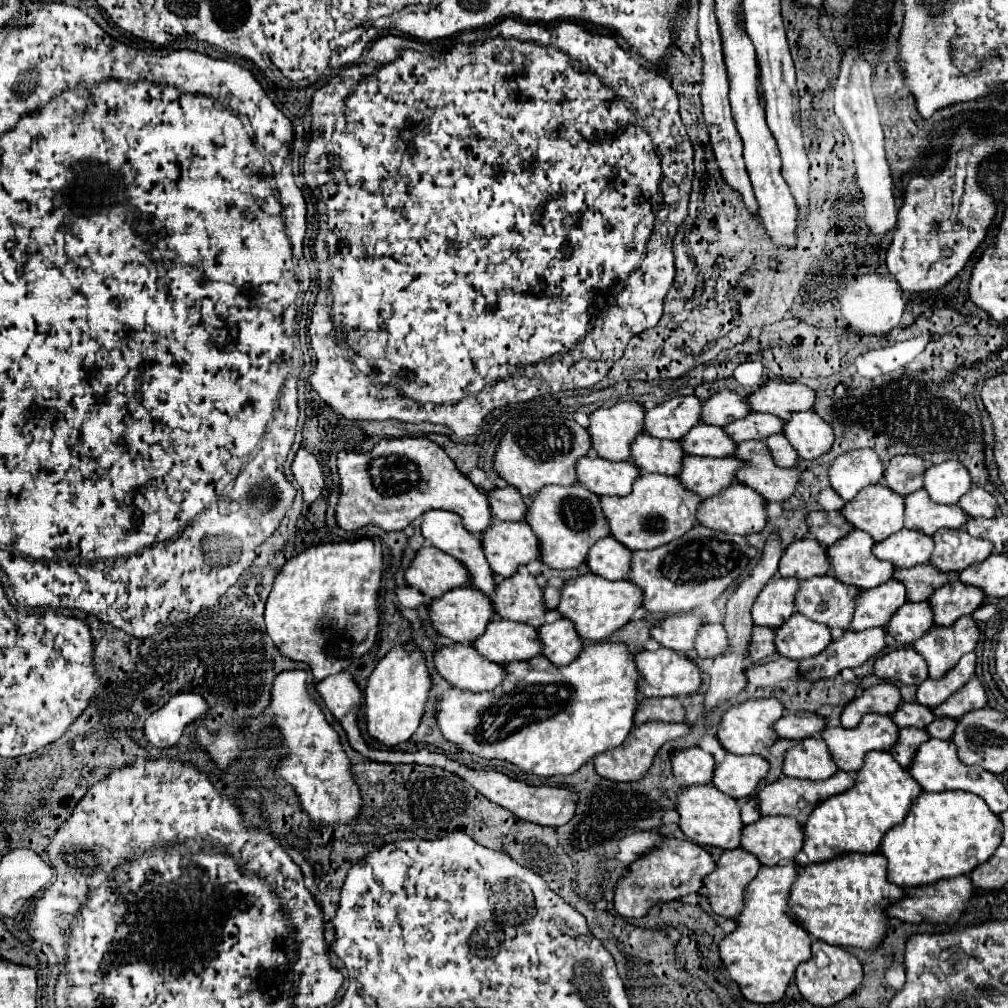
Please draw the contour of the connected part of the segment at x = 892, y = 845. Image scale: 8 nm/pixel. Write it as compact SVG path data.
M922 792L906 820L882 840L880 852L890 866L890 880L906 890L970 874L1000 846L1004 826L984 800L970 792Z

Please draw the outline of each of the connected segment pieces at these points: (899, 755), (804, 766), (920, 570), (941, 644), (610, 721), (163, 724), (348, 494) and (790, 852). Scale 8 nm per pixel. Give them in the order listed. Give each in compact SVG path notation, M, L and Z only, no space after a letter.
M902 728L900 730L900 738L896 742L896 746L892 748L892 754L894 758L904 766L908 768L920 748L920 744L928 742L930 740L930 734L926 730L916 730L916 728Z
M822 738L800 740L784 756L784 774L804 780L826 780L836 774L836 762Z
M920 564L914 568L896 568L894 578L906 586L906 598L910 602L924 602L936 588L956 580L958 572L942 572L932 564Z
M972 616L958 618L952 626L934 626L928 634L918 638L912 648L928 662L932 680L944 678L956 662L972 652L980 640L980 628Z
M600 642L588 646L576 662L562 668L556 668L546 656L530 658L528 662L512 662L512 666L504 668L508 670L508 678L500 688L496 686L496 690L474 694L452 688L438 700L438 726L452 744L482 758L508 760L524 772L556 776L576 772L600 752L616 748L628 738L638 708L640 672L634 654L624 642Z
M176 694L168 700L168 704L146 718L142 728L144 738L156 748L170 748L180 740L184 726L196 718L202 718L206 710L208 706L200 694Z
M390 438L382 440L376 444L370 452L360 454L354 450L340 450L338 452L338 472L340 472L340 484L342 484L342 494L336 506L336 520L338 526L352 532L358 528L364 528L368 524L378 526L386 532L394 530L404 530L410 526L420 514L426 510L452 510L464 518L464 526L476 536L484 534L490 524L492 524L492 508L488 502L488 494L474 486L466 474L462 474L452 458L436 444L430 442L428 438Z
M764 816L744 828L742 848L752 852L764 866L792 860L804 846L804 828L796 818Z

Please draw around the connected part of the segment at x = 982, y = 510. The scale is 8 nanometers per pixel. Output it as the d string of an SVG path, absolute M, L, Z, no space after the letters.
M972 488L968 494L964 494L964 498L960 500L960 506L972 516L972 518L978 518L978 516L984 516L984 518L994 518L1000 514L1000 508L998 508L998 502L996 498L982 490L982 488Z

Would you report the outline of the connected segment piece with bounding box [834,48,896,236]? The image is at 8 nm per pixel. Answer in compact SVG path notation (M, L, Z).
M850 48L840 64L840 74L834 88L834 112L844 126L846 134L854 146L854 166L858 176L858 186L864 194L866 208L866 224L874 236L882 236L896 224L896 204L892 194L892 172L884 158L884 134L880 128L878 108L872 94L872 68L858 54L856 48Z

